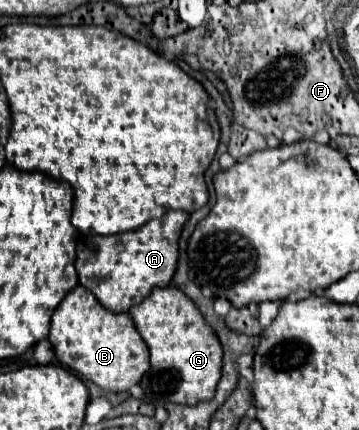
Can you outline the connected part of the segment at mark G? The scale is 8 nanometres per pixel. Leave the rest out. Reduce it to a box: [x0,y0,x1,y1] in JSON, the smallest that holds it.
[129,288,221,404]

